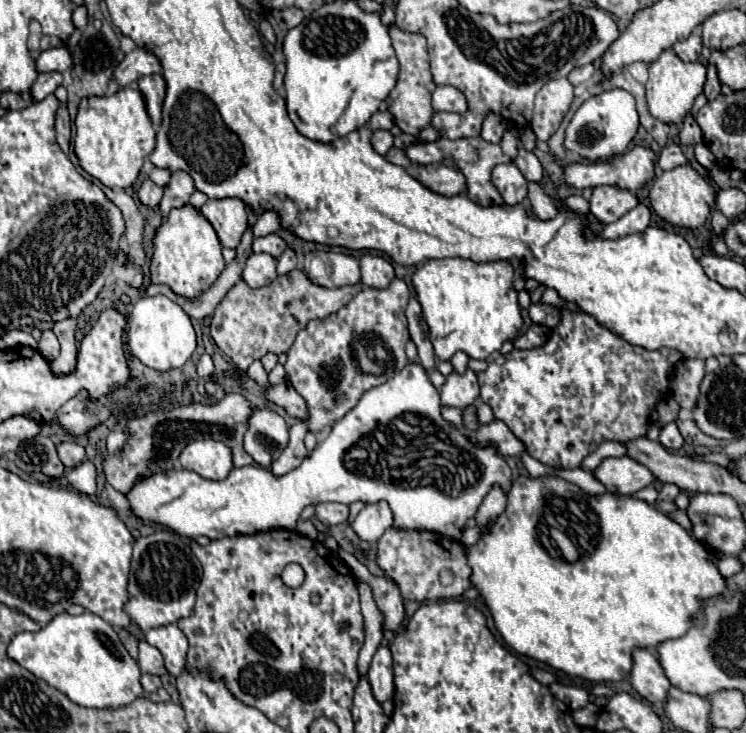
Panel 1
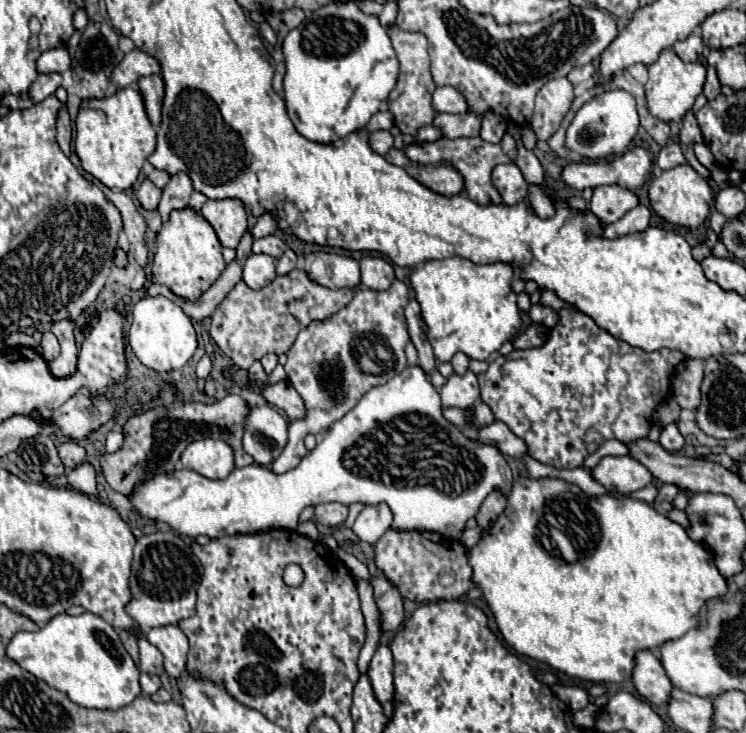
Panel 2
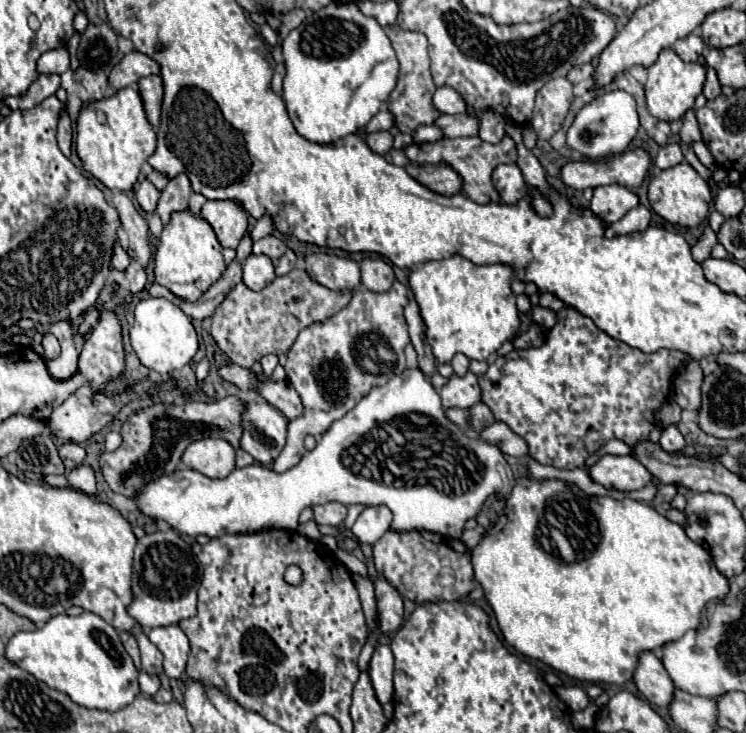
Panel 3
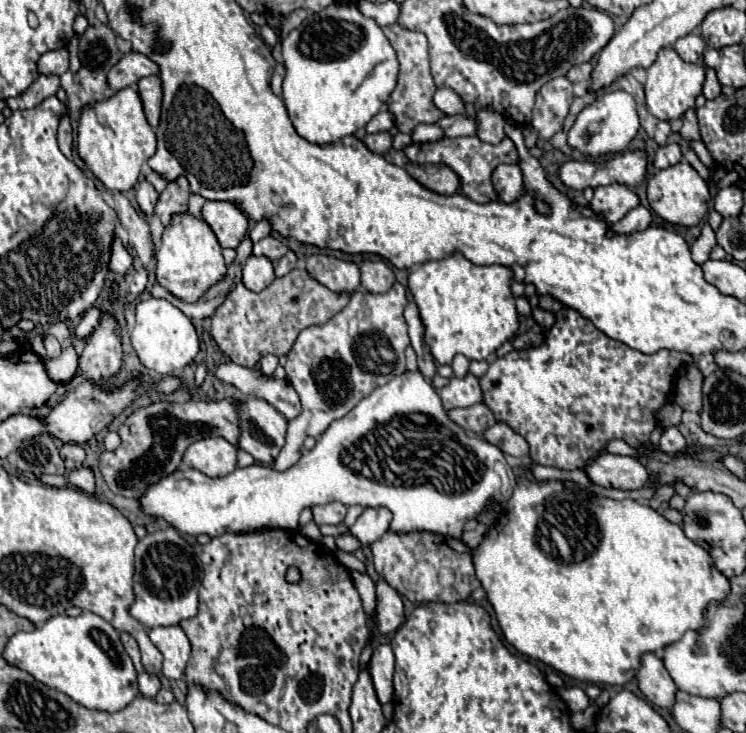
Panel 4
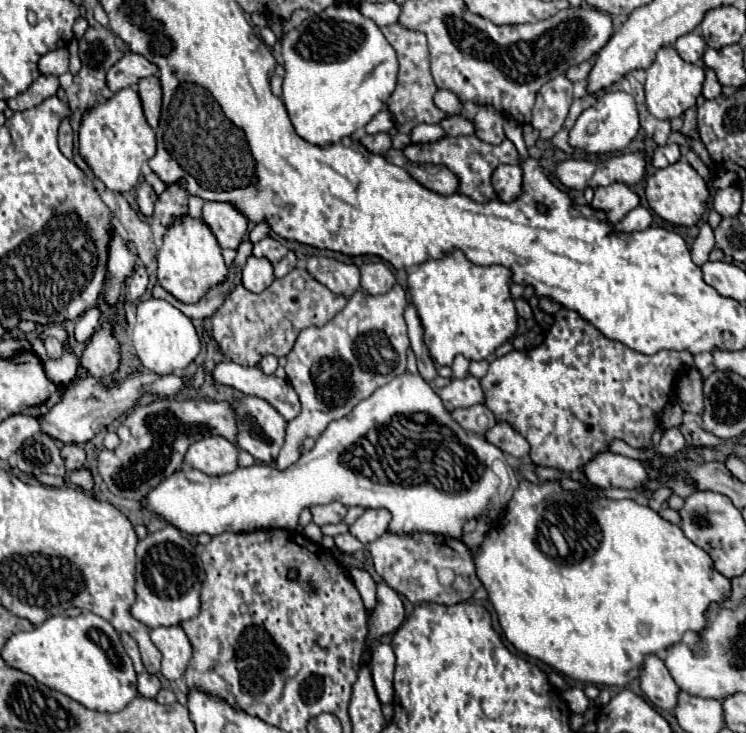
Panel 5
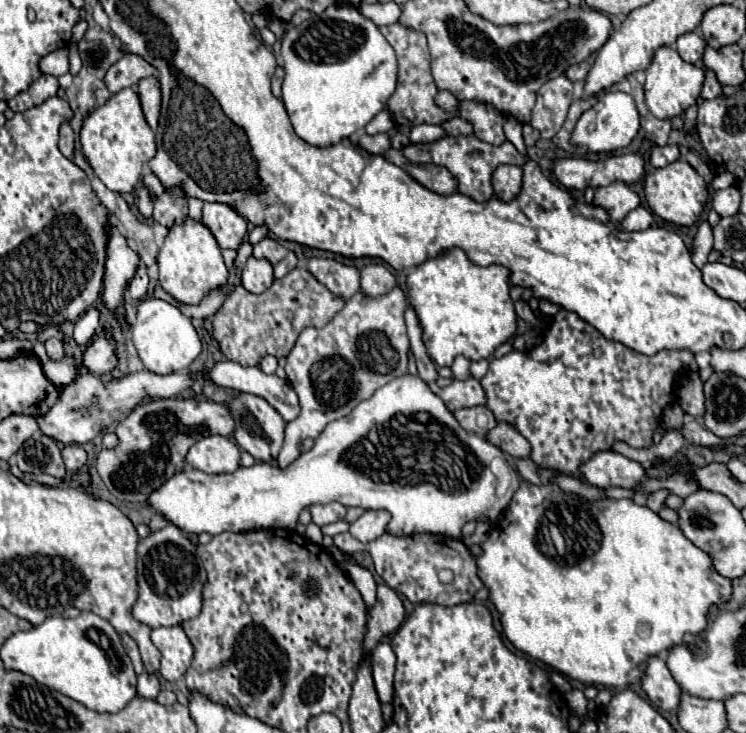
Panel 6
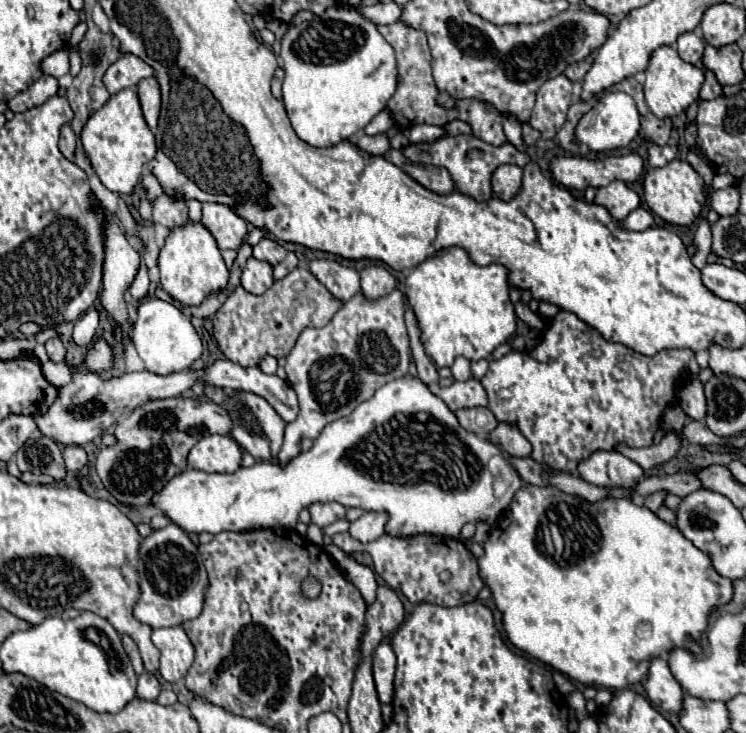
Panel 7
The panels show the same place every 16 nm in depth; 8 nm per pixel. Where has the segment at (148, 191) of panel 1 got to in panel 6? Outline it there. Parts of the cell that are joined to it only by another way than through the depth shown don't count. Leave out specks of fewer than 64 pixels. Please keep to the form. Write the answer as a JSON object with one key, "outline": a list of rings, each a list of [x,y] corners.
{"outline":[[[140,186],[140,190],[138,190],[138,212],[142,214],[144,220],[148,220],[152,216],[152,200],[144,186]]]}

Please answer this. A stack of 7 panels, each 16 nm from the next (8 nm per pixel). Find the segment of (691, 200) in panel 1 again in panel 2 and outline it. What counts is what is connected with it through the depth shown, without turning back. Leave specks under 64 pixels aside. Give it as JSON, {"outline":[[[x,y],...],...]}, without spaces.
{"outline":[[[680,164],[676,168],[662,170],[660,174],[652,176],[648,186],[648,198],[652,210],[660,214],[666,222],[686,228],[698,228],[700,224],[704,224],[710,214],[710,204],[714,202],[710,184],[690,164]]]}

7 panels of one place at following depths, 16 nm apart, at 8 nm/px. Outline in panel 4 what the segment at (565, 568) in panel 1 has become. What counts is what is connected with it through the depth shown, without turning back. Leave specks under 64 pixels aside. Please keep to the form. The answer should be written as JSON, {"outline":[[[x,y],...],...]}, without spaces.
{"outline":[[[520,478],[504,512],[498,516],[496,524],[492,526],[490,534],[486,534],[484,542],[474,550],[472,560],[476,564],[476,578],[482,582],[488,600],[496,610],[506,640],[522,654],[540,660],[574,680],[598,686],[624,686],[632,682],[638,674],[640,660],[646,652],[662,652],[666,646],[678,642],[684,636],[684,632],[700,630],[704,626],[704,610],[708,608],[708,604],[712,600],[722,602],[730,594],[730,580],[714,568],[714,562],[706,550],[702,550],[684,536],[678,524],[668,522],[656,510],[652,510],[646,504],[638,504],[636,500],[612,500],[604,496],[590,498],[578,490],[566,490],[560,480],[530,482],[526,478]]]}

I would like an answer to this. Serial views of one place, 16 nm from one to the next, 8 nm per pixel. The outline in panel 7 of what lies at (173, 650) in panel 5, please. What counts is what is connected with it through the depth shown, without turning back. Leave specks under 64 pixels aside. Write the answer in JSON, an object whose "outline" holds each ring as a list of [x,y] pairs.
{"outline":[[[158,628],[152,632],[152,642],[162,654],[158,668],[160,676],[170,684],[182,680],[194,660],[194,646],[184,628]]]}

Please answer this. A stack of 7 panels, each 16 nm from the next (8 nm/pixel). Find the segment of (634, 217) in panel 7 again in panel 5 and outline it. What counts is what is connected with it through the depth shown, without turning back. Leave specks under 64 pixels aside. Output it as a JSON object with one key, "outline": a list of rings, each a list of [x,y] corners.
{"outline":[[[638,206],[632,212],[628,212],[624,220],[620,220],[616,224],[616,230],[620,230],[620,232],[636,232],[636,230],[648,228],[650,224],[652,224],[652,214],[644,206]]]}

